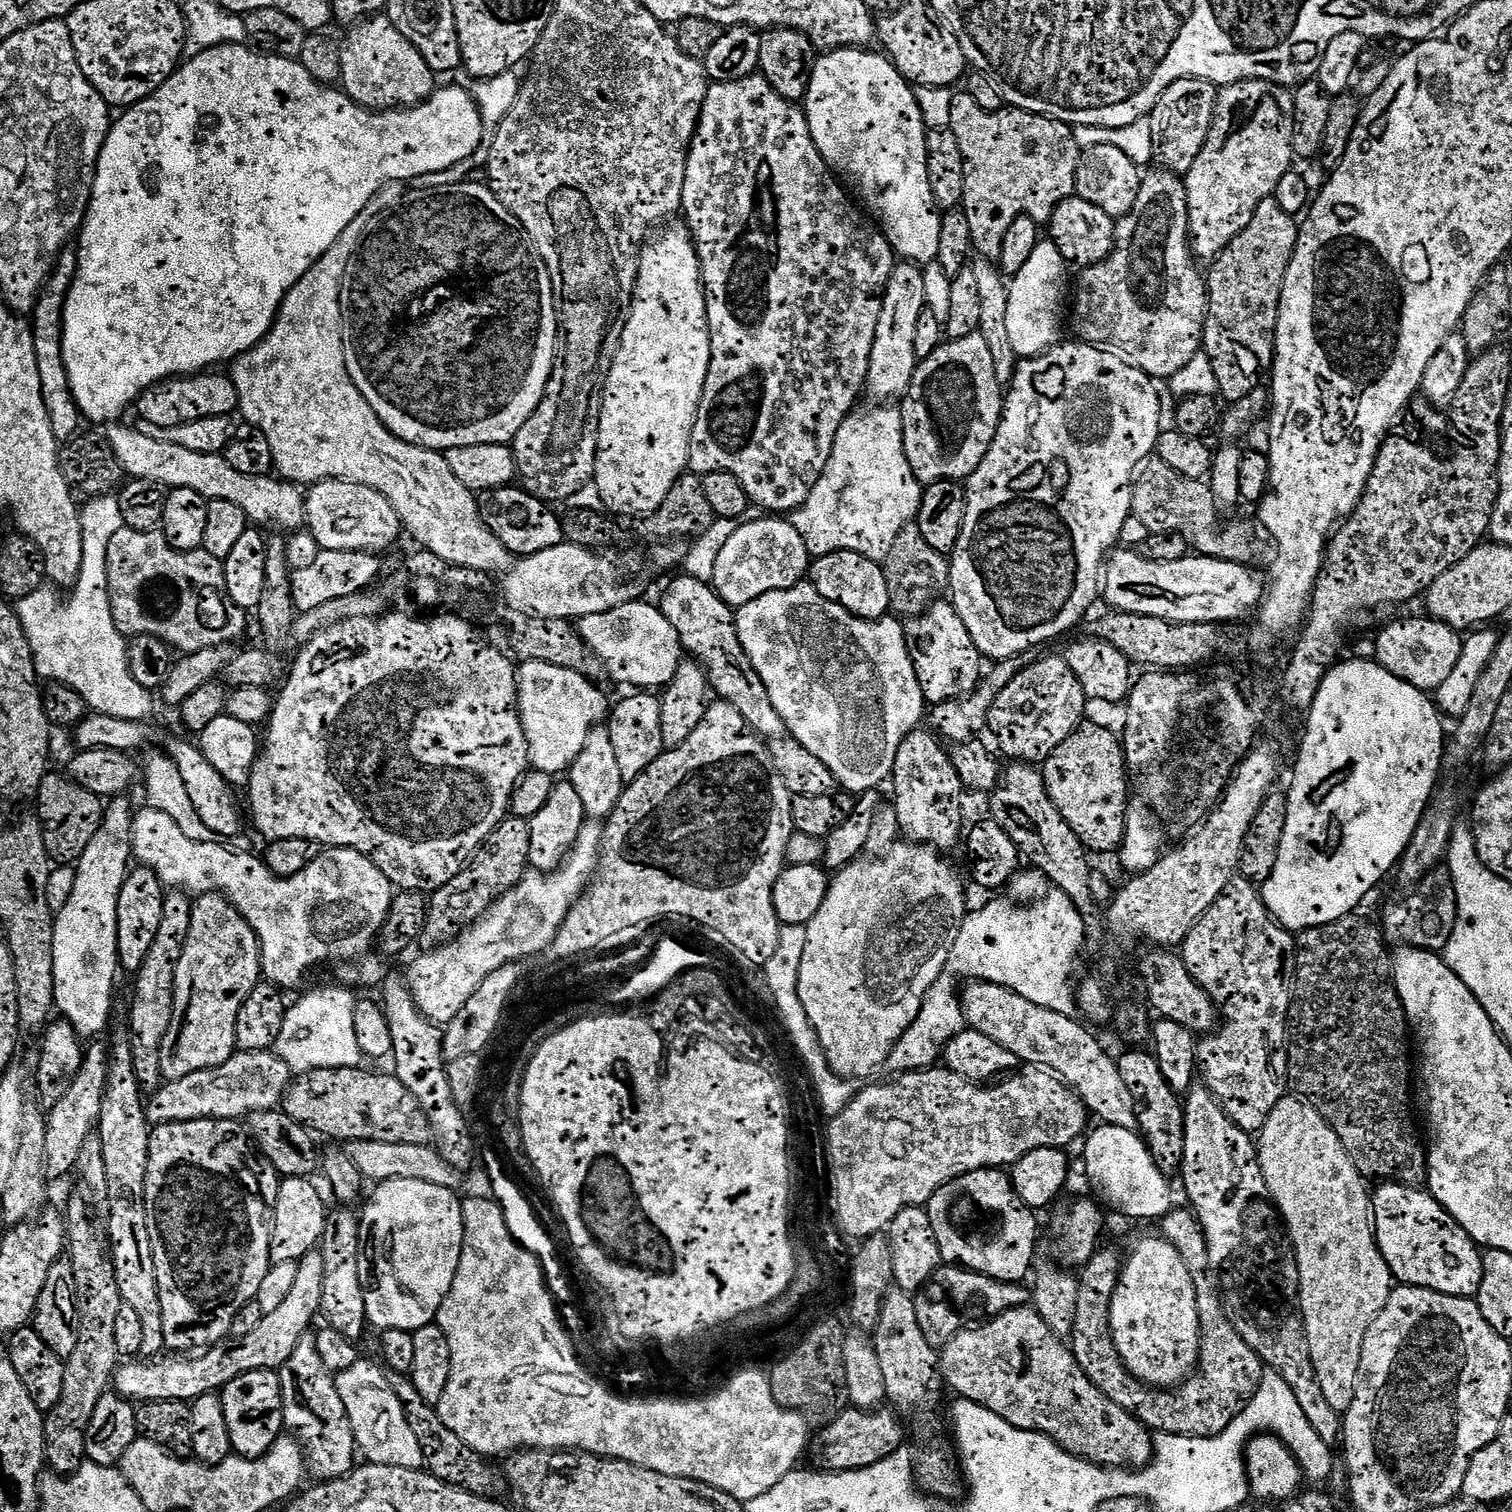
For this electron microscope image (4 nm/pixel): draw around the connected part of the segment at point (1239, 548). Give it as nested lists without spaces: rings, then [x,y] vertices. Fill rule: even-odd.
[[[1159,458],[1149,459],[1141,467],[1132,485],[1132,515],[1138,518],[1138,522],[1146,525],[1149,534],[1182,534],[1193,553],[1249,566],[1255,565],[1255,560],[1264,556],[1265,540],[1257,525],[1253,521],[1252,525],[1248,520],[1232,520],[1229,524],[1220,524],[1220,513],[1221,509],[1208,482],[1186,478],[1170,470],[1170,466],[1166,466],[1166,462]]]

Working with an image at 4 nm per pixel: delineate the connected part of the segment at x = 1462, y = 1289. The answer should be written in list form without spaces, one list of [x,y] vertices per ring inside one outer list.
[[[1384,1182],[1380,1189],[1371,1193],[1372,1222],[1376,1234],[1376,1245],[1386,1258],[1386,1266],[1390,1266],[1393,1277],[1401,1285],[1410,1288],[1429,1288],[1447,1296],[1467,1296],[1475,1298],[1482,1286],[1482,1270],[1484,1258],[1481,1249],[1462,1230],[1462,1226],[1452,1217],[1427,1190],[1416,1186]]]

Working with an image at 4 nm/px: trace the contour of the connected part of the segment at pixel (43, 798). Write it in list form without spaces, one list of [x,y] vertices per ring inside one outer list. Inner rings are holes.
[[[52,770],[42,778],[42,786],[36,791],[34,812],[44,831],[46,850],[53,861],[60,863],[61,860],[62,863],[71,865],[79,860],[86,846],[90,846],[94,834],[98,834],[100,824],[104,821],[106,804],[101,797],[90,794],[72,779],[61,776],[56,770]]]

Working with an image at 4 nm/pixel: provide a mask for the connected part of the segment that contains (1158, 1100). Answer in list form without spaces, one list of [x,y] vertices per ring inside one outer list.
[[[1124,1050],[1118,1056],[1122,1082],[1126,1082],[1126,1090],[1130,1090],[1130,1098],[1134,1098],[1134,1114],[1136,1128],[1144,1137],[1144,1145],[1150,1150],[1158,1170],[1165,1174],[1180,1172],[1183,1162],[1184,1139],[1184,1105],[1181,1097],[1162,1078],[1162,1070],[1158,1066],[1155,1055],[1148,1050]]]

